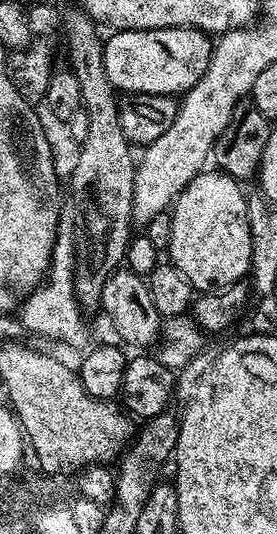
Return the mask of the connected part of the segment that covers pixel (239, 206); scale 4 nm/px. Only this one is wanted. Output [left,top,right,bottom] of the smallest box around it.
[169,169,252,292]

